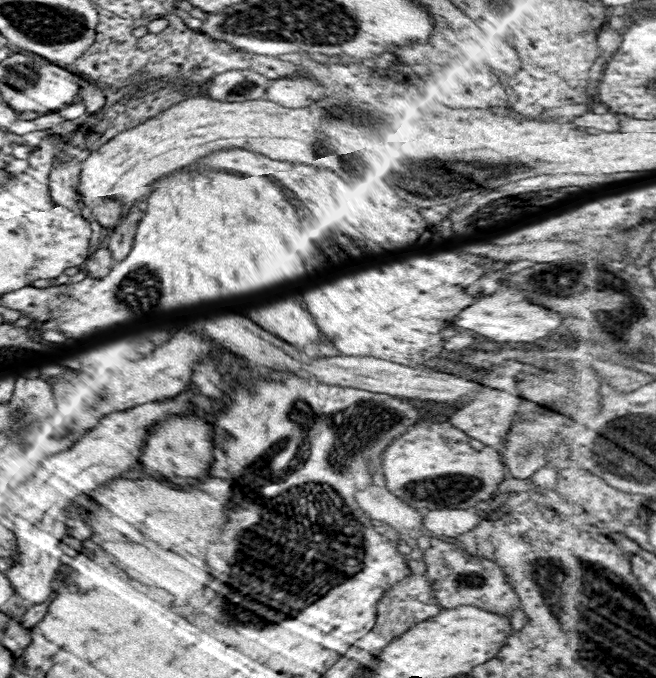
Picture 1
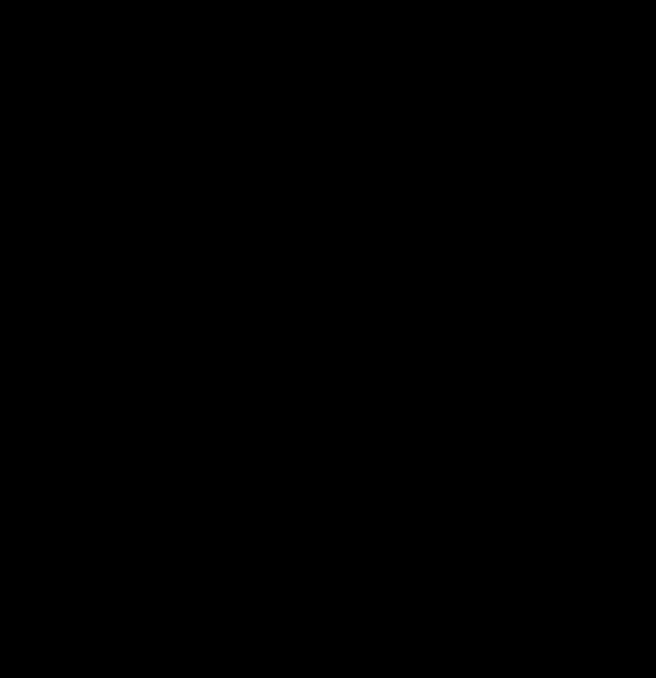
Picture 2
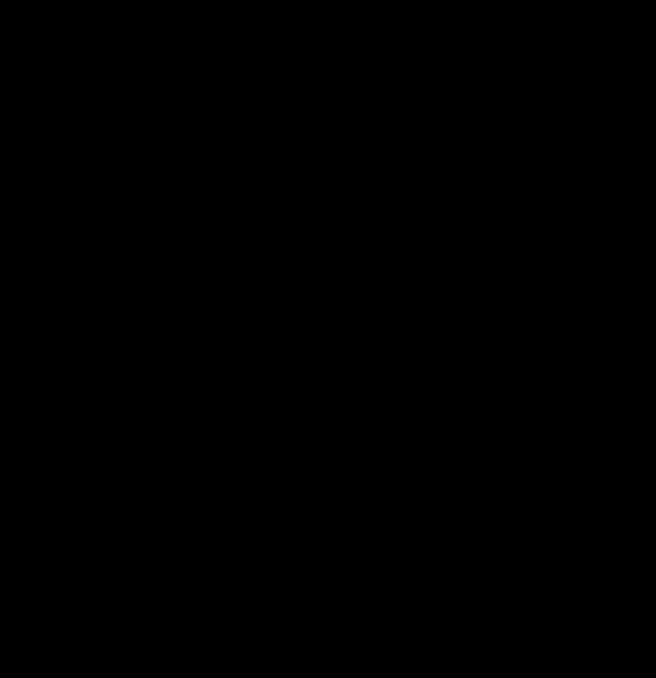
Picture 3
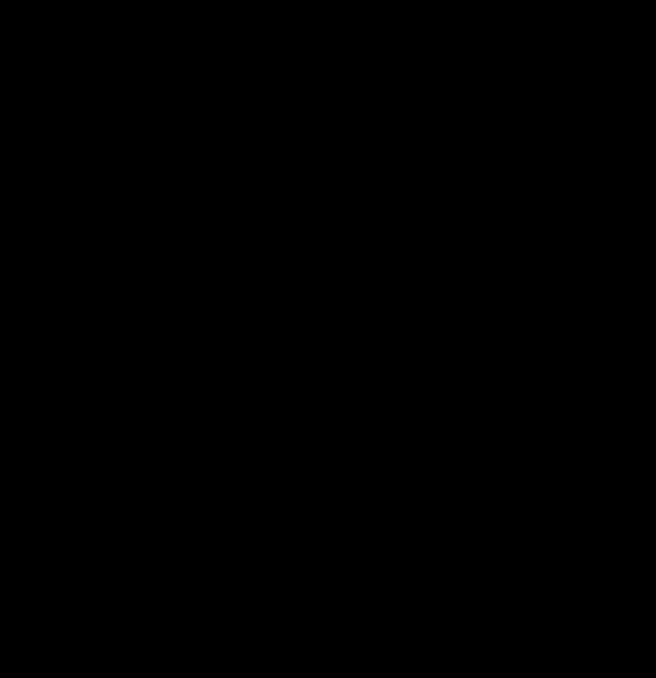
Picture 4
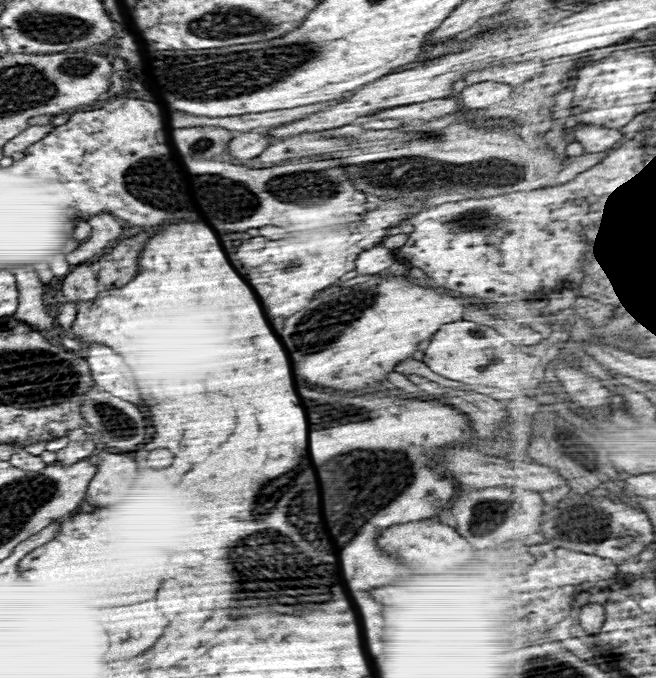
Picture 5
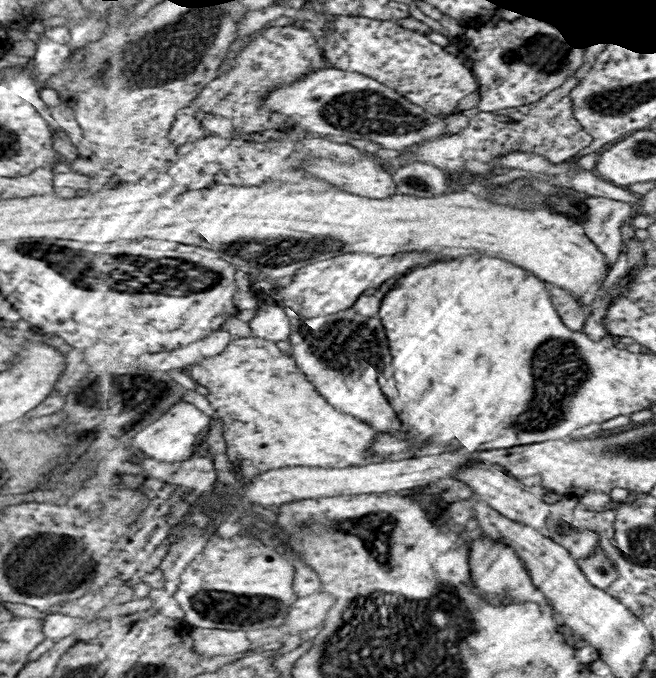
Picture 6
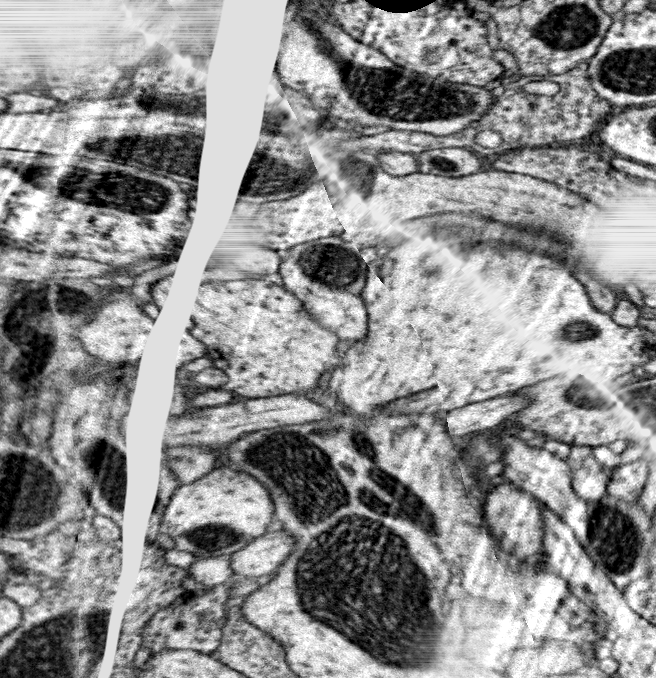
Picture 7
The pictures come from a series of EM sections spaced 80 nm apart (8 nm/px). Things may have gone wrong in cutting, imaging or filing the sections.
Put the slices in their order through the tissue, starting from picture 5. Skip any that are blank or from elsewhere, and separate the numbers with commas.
5, 7, 1, 6

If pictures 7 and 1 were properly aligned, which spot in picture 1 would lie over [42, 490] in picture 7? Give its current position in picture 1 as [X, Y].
[612, 444]

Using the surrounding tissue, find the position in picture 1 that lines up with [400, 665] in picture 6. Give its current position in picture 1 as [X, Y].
[287, 558]

